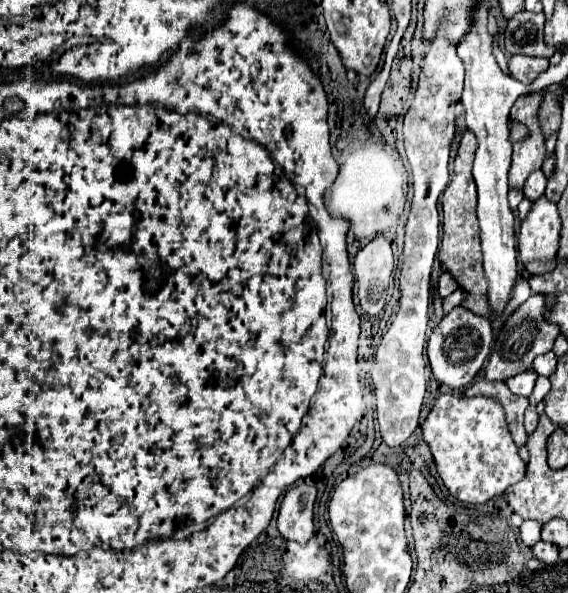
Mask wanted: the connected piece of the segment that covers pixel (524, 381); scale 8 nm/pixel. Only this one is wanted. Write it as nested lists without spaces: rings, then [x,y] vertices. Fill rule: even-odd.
[[[528,369],[528,371],[524,371],[524,373],[516,375],[516,377],[510,377],[510,379],[506,379],[504,383],[508,385],[508,389],[510,389],[514,395],[528,397],[528,395],[532,393],[532,389],[534,389],[536,377],[538,377],[538,373],[536,373],[534,369]]]

